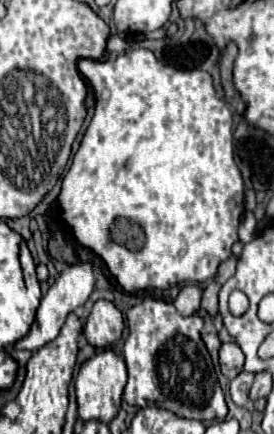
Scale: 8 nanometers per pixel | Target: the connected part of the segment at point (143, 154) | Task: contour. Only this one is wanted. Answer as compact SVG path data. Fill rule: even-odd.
M145 48L123 52L115 60L81 60L79 62L79 72L87 78L87 82L91 84L91 88L95 92L95 114L93 114L93 120L91 120L91 124L89 124L89 128L87 128L87 132L85 132L85 136L79 144L77 154L73 156L73 164L71 164L69 172L65 174L63 184L61 184L61 192L57 196L57 208L59 208L61 222L69 228L75 242L79 242L81 246L93 250L99 258L103 258L109 272L117 278L117 282L129 294L151 292L151 290L171 290L171 288L175 288L179 284L185 284L185 282L193 284L193 282L205 282L205 280L213 278L219 264L225 262L231 256L231 246L239 240L237 238L237 228L239 228L239 222L241 222L241 214L245 210L243 194L245 186L243 180L241 180L241 172L237 170L233 148L231 148L231 142L233 142L233 113L229 110L229 106L215 94L211 76L201 69L167 66L165 62L157 60L151 50L145 50ZM117 216L129 218L131 222L141 226L143 236L139 236L139 248L137 250L131 250L125 244L119 244L121 238L115 238L117 242L111 238L113 220Z

